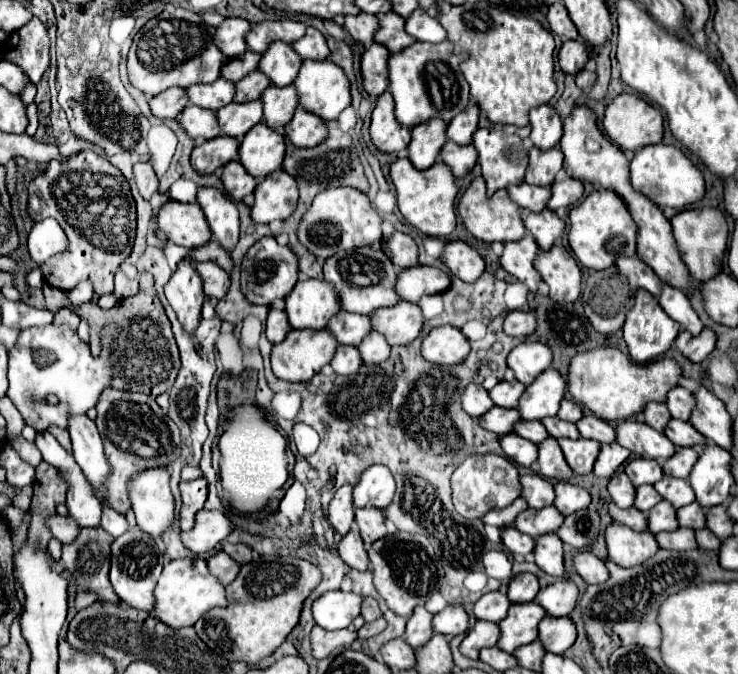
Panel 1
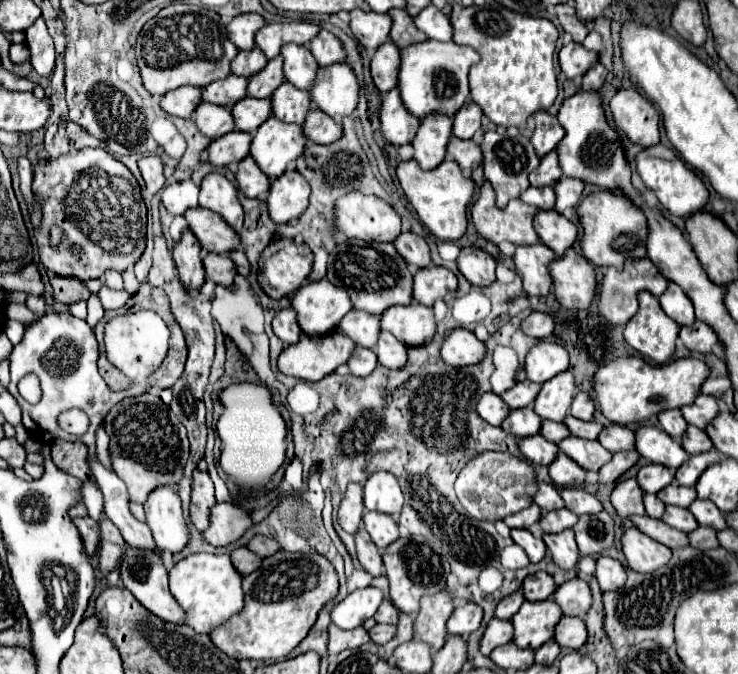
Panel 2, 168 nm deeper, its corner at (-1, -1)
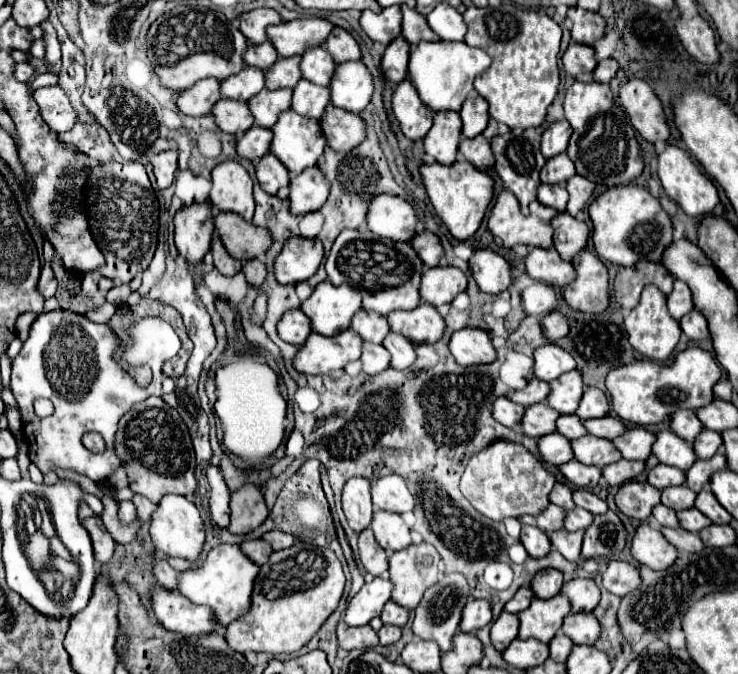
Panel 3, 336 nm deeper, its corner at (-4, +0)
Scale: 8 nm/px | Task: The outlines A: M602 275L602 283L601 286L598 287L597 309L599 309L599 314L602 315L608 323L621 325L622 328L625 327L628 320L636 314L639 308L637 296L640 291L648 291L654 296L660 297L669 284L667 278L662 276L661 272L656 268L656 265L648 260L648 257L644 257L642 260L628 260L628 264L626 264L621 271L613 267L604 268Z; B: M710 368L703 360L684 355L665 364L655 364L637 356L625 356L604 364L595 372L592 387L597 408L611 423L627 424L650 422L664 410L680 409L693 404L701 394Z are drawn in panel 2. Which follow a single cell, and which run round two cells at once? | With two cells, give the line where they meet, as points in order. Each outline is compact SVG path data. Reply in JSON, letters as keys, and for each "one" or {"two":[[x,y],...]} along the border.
{"A":"one","B":"one"}

